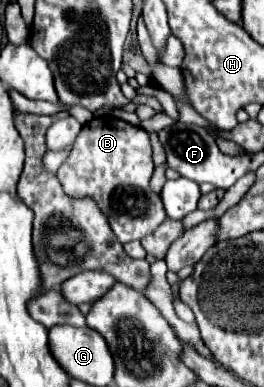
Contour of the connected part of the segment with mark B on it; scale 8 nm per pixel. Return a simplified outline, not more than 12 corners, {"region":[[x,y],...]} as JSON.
{"region":[[102,115],[56,177],[124,245],[166,219],[142,127]]}

